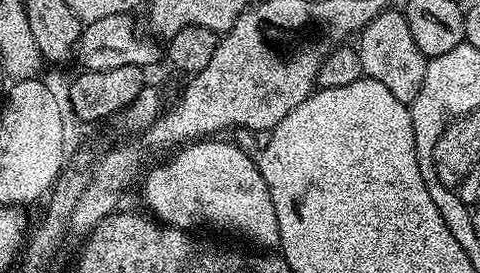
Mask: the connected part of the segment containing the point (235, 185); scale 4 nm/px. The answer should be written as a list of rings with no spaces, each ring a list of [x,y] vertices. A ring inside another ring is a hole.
[[[226,138],[199,139],[179,147],[171,160],[151,167],[145,173],[146,185],[142,188],[149,211],[172,228],[198,230],[201,224],[211,224],[259,244],[259,249],[277,249],[280,226],[276,222],[276,206],[272,206],[272,194],[268,194],[255,157],[229,139],[222,139]]]

